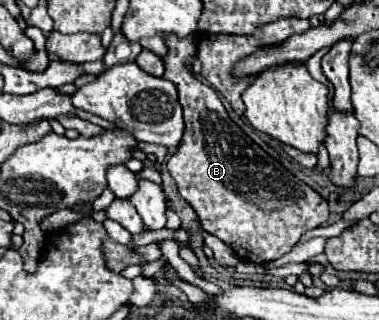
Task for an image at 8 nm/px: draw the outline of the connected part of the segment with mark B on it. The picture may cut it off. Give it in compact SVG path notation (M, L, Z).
M172 36L164 40L170 50L164 58L164 78L178 88L186 122L182 144L168 160L178 192L194 206L204 230L234 248L244 262L264 264L284 256L306 230L328 220L326 200L256 146L232 122L216 90L196 80L190 70L196 46L188 38L178 40Z

